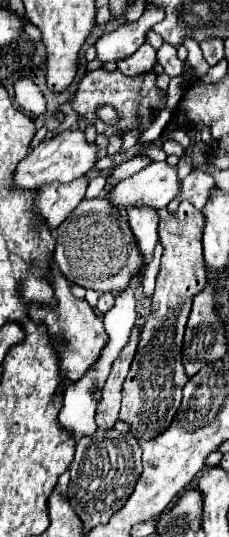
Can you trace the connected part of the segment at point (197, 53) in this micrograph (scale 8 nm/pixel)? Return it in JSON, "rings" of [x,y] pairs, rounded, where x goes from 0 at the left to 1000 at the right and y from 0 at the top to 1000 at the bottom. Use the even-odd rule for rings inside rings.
{"rings":[[[821,73],[803,88],[821,91],[821,117],[830,117],[830,125],[856,132],[856,140],[865,140],[865,143],[891,143],[891,140],[908,136],[917,121],[891,114],[882,95],[873,95],[873,88],[865,88],[865,80],[847,80],[847,73]]]}

